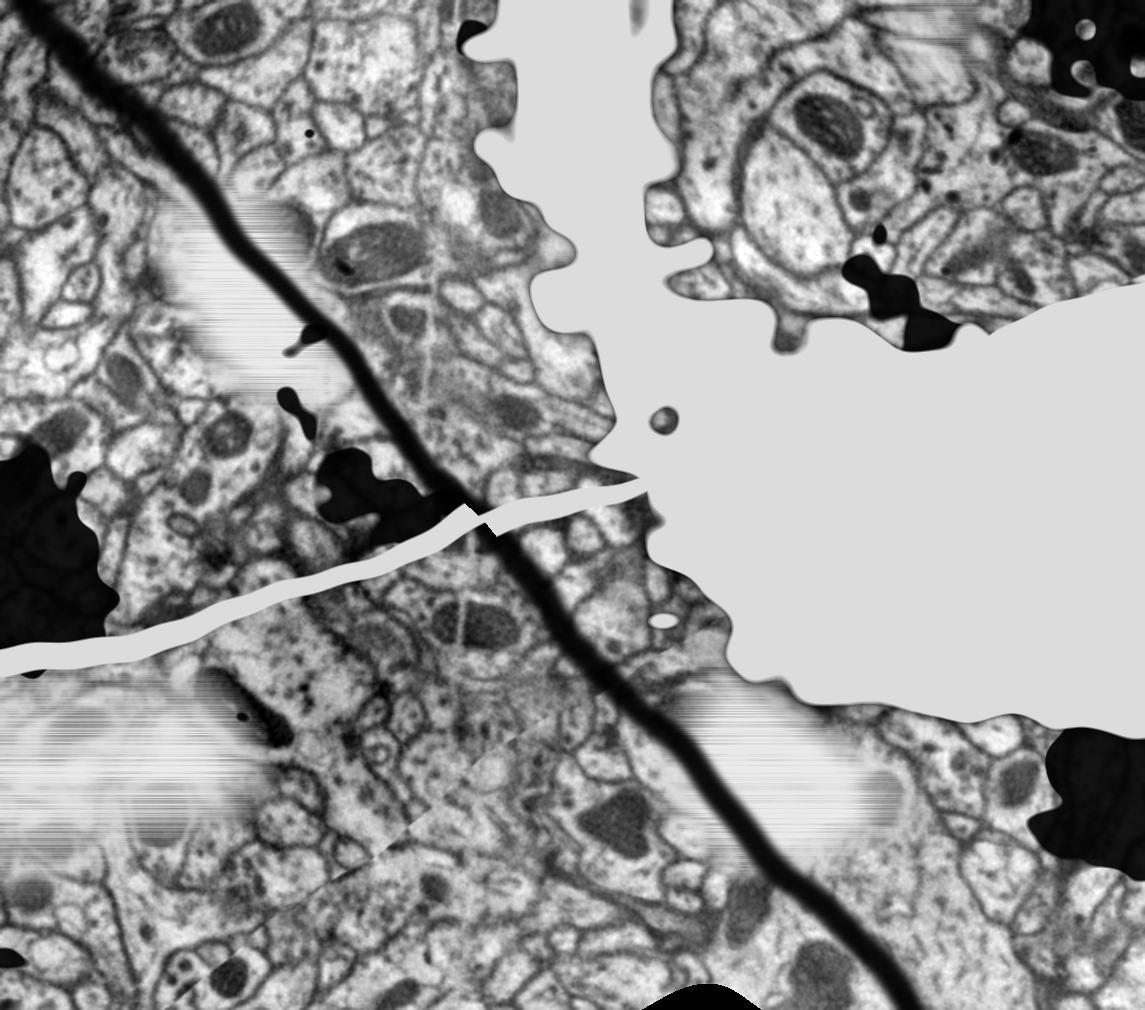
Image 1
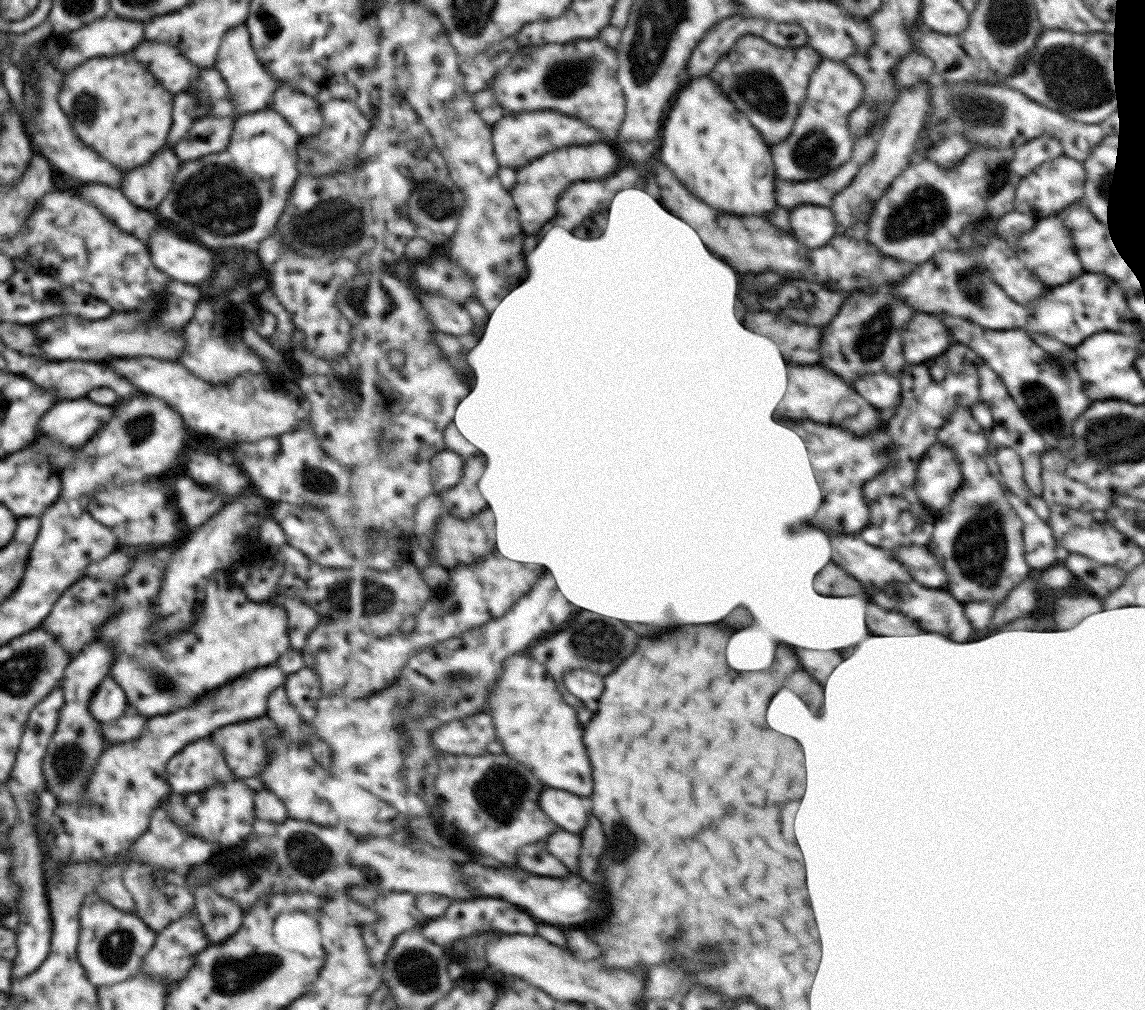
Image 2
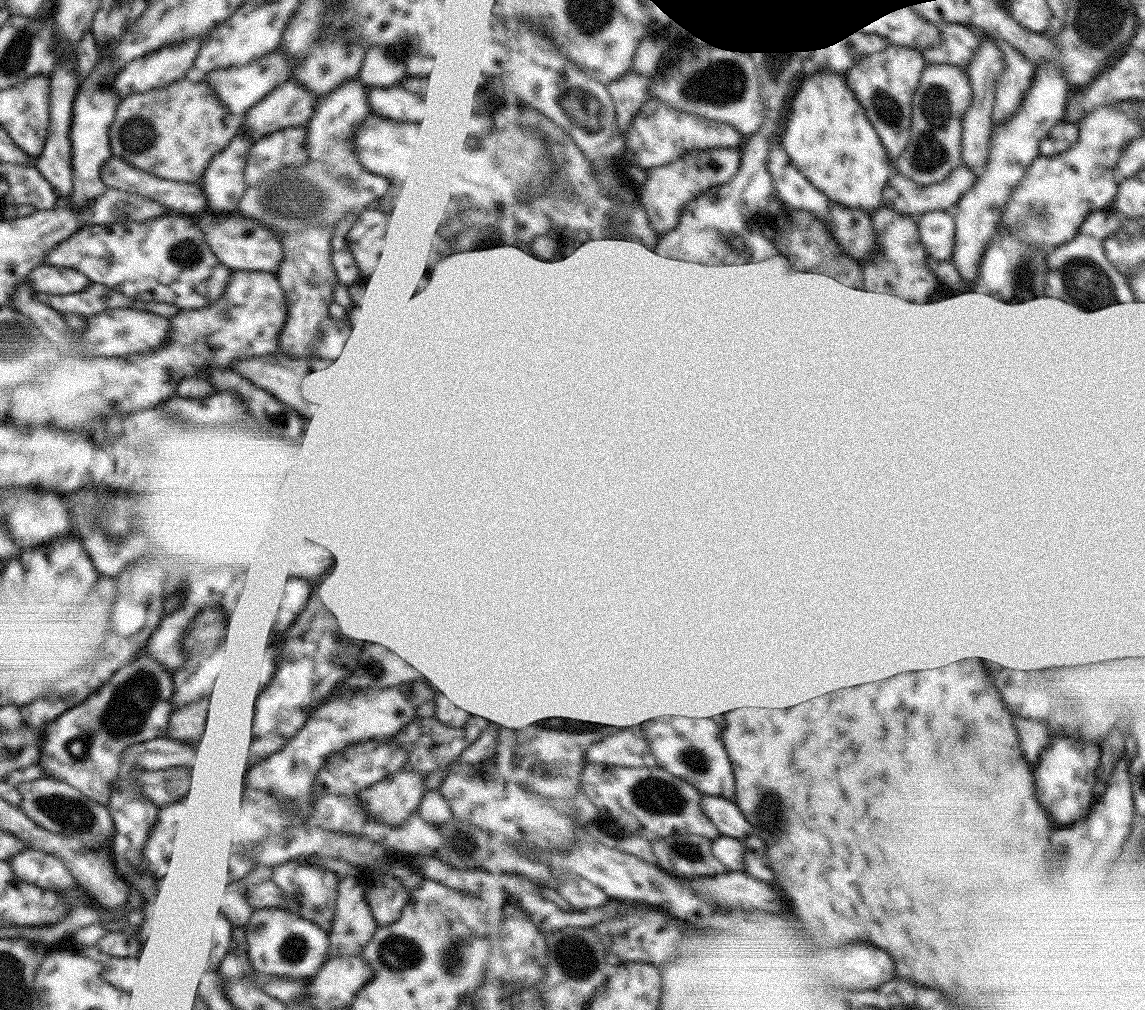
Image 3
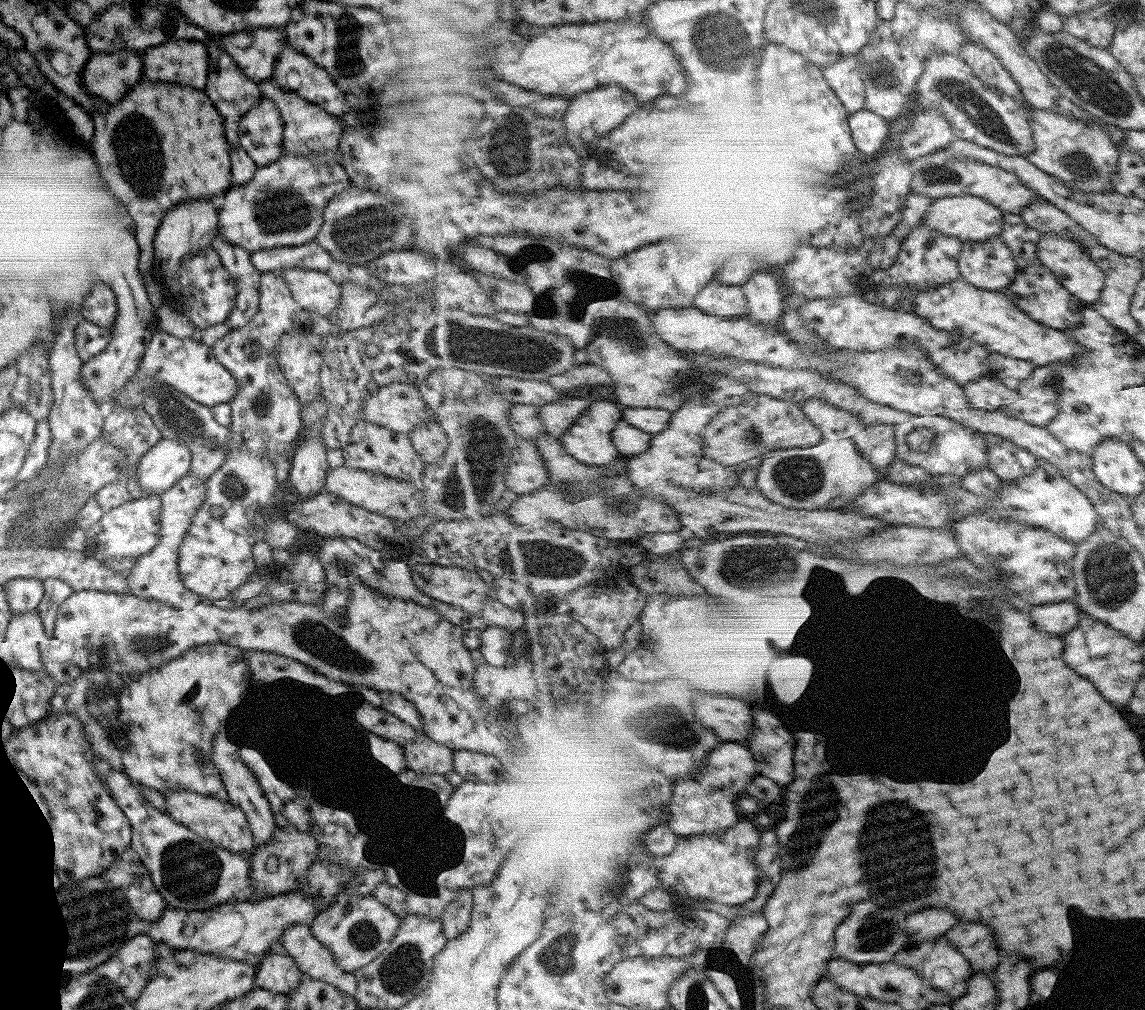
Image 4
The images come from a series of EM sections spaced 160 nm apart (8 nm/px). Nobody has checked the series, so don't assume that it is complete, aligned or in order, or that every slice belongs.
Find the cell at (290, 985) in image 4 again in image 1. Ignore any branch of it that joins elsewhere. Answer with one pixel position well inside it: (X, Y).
(91, 1000)

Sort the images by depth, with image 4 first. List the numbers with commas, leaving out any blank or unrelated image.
4, 1, 2, 3

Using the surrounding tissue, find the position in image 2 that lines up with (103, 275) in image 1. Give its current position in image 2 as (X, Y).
(10, 261)

